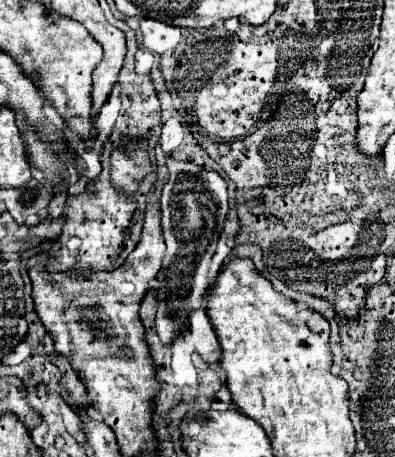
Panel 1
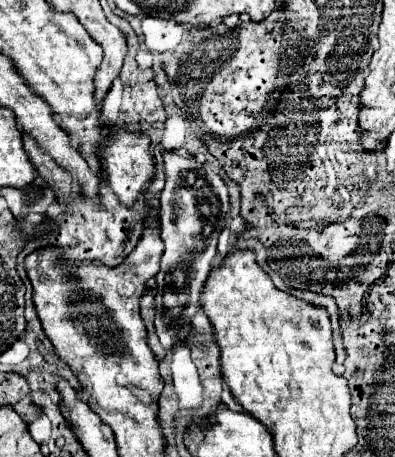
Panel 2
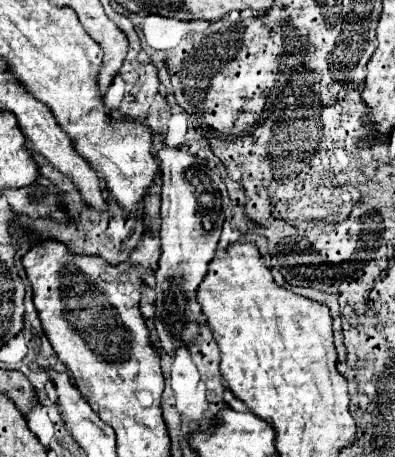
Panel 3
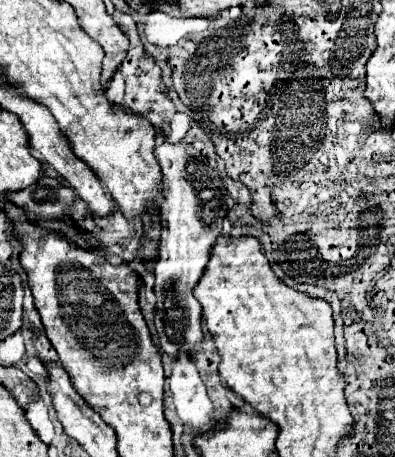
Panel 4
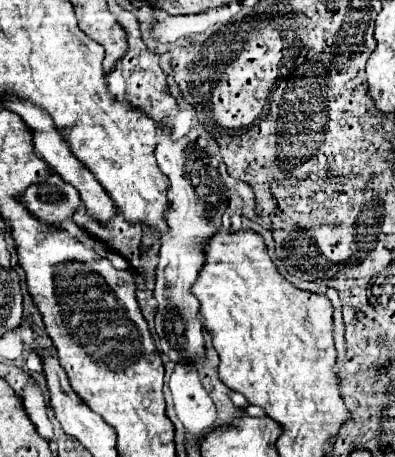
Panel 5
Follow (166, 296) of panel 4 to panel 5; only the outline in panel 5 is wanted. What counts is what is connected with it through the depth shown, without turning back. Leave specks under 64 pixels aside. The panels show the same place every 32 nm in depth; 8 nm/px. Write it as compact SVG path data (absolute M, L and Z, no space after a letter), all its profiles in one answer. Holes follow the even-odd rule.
M160 128L156 160L164 176L170 180L168 186L168 210L166 224L168 232L160 238L160 262L156 266L156 288L154 296L158 300L156 310L156 334L160 338L158 348L172 360L188 360L194 362L204 354L204 338L202 324L198 320L200 304L192 296L190 288L196 282L202 266L204 266L204 250L208 240L220 230L222 214L228 206L226 188L218 176L218 172L210 166L210 158L204 150L196 148L196 144L188 144L186 138L172 140L166 128Z

